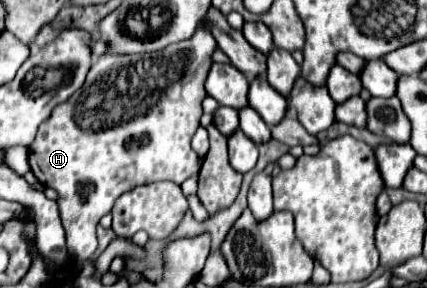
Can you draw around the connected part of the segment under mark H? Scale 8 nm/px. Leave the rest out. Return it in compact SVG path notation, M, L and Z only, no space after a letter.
M201 23L187 41L173 43L161 53L145 55L101 55L91 67L87 81L65 103L57 105L47 121L41 123L33 149L29 147L29 163L41 185L57 191L59 213L67 231L67 248L77 261L91 259L97 249L99 219L111 213L115 199L137 185L153 181L183 183L199 173L201 157L191 149L191 135L199 129L203 115L203 99L207 97L205 79L213 63L213 51L219 49L207 23Z

